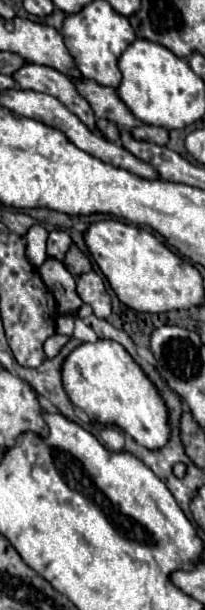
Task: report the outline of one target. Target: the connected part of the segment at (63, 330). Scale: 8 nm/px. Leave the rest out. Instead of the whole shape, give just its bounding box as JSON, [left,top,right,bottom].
[57,316,75,336]

